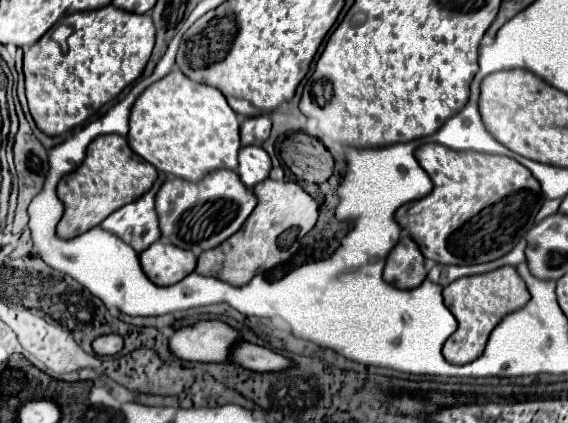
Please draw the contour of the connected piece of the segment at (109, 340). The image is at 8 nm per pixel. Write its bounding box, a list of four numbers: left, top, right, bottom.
[92,335,124,355]

